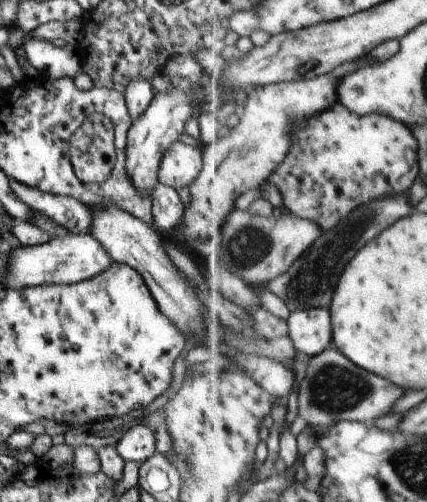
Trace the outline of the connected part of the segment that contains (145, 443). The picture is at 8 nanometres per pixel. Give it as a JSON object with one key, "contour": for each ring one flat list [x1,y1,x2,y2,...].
{"contour":[[133,425,113,445,124,462,143,462,155,450,155,431,146,425]]}

